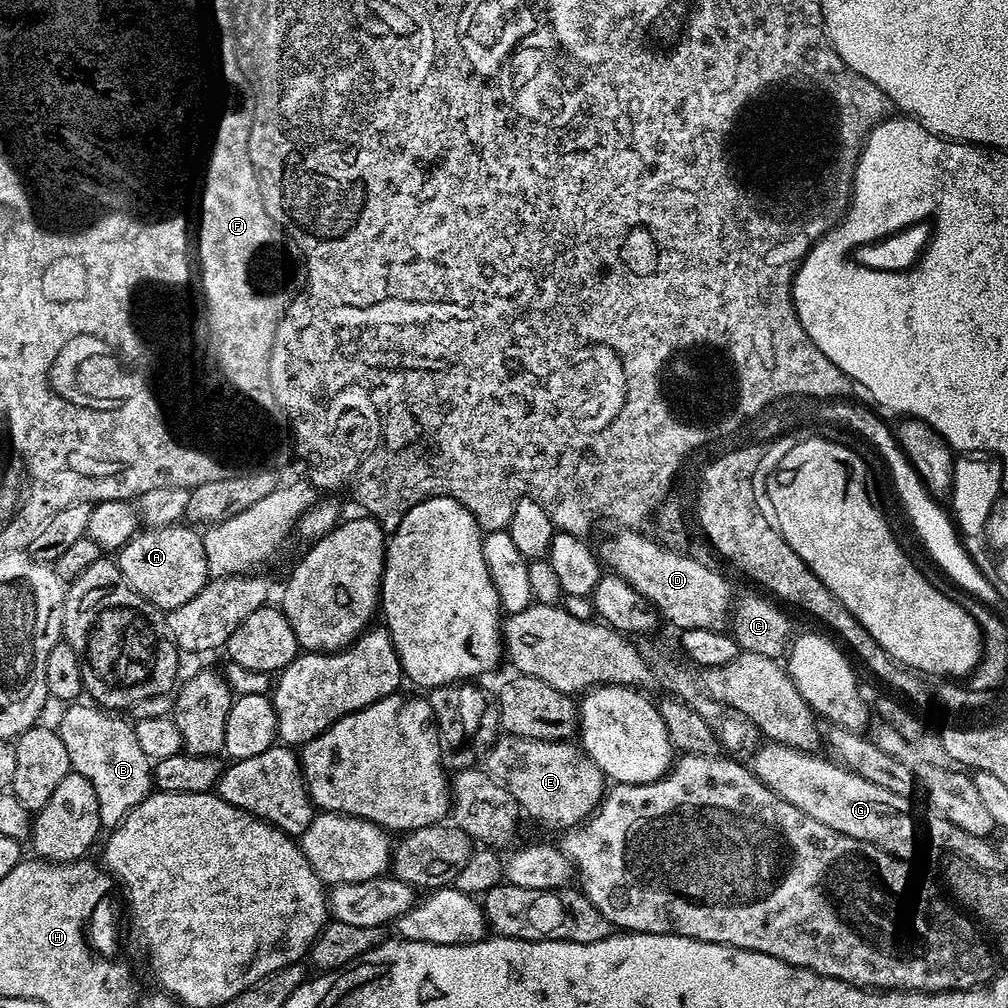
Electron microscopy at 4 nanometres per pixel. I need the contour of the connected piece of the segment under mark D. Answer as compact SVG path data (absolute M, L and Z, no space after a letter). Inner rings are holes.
M621 527L619 531L620 533L618 533L617 536L612 536L609 538L609 540L602 541L600 548L598 547L598 556L602 561L603 567L611 570L613 573L615 573L615 575L621 576L626 582L630 582L630 586L634 586L634 590L638 594L642 594L644 597L646 597L646 599L653 604L657 613L659 613L663 619L665 616L665 618L668 619L674 627L676 627L676 630L683 630L685 628L710 628L716 630L721 627L720 623L722 623L723 620L725 623L725 621L729 619L730 609L733 607L734 593L732 594L731 586L728 585L727 582L724 581L714 569L707 568L702 561L695 560L695 558L692 556L684 556L688 554L681 554L679 551L664 547L663 544L657 542L655 539L652 539L652 541L647 540L647 538L644 536L639 536L641 534L639 531L626 527Z

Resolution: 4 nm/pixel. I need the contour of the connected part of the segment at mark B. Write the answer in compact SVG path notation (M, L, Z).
M76 702L65 707L68 709L60 716L58 731L62 743L66 745L66 754L70 754L72 771L82 774L82 778L94 786L94 794L98 794L100 823L105 829L111 830L130 809L152 795L154 764L146 754L142 754L136 729L131 723L127 724L116 717L119 715L109 714L91 703L84 703Z

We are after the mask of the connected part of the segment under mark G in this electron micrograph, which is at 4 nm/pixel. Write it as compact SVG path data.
M764 742L751 757L750 767L778 798L790 802L790 806L798 806L798 810L810 818L818 818L822 826L873 844L891 856L911 857L916 848L916 824L904 809L905 799L828 760L823 760L820 754L802 752L786 744Z

